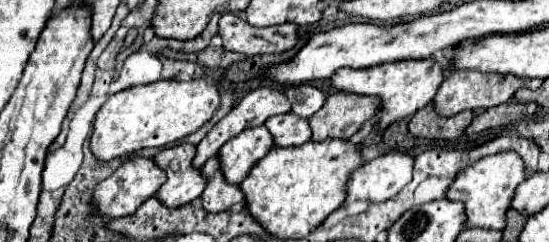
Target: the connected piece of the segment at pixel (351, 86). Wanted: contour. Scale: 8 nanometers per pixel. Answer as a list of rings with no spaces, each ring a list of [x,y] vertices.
[[[429,56],[427,60],[399,60],[399,64],[379,64],[375,68],[363,68],[363,70],[341,68],[331,78],[331,82],[337,90],[343,92],[379,96],[383,100],[379,128],[385,130],[391,122],[415,114],[419,108],[427,106],[435,98],[435,90],[439,88],[439,82],[443,82],[445,64],[447,62],[443,58]]]

